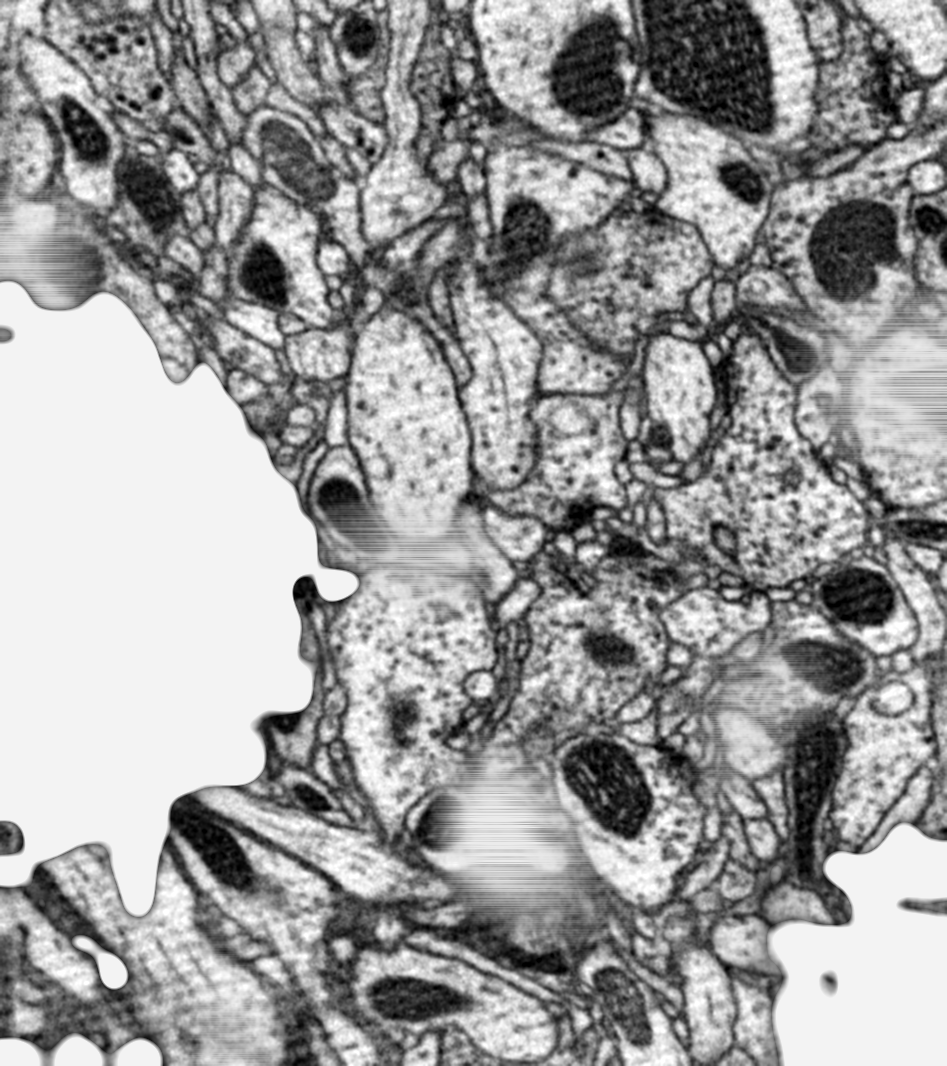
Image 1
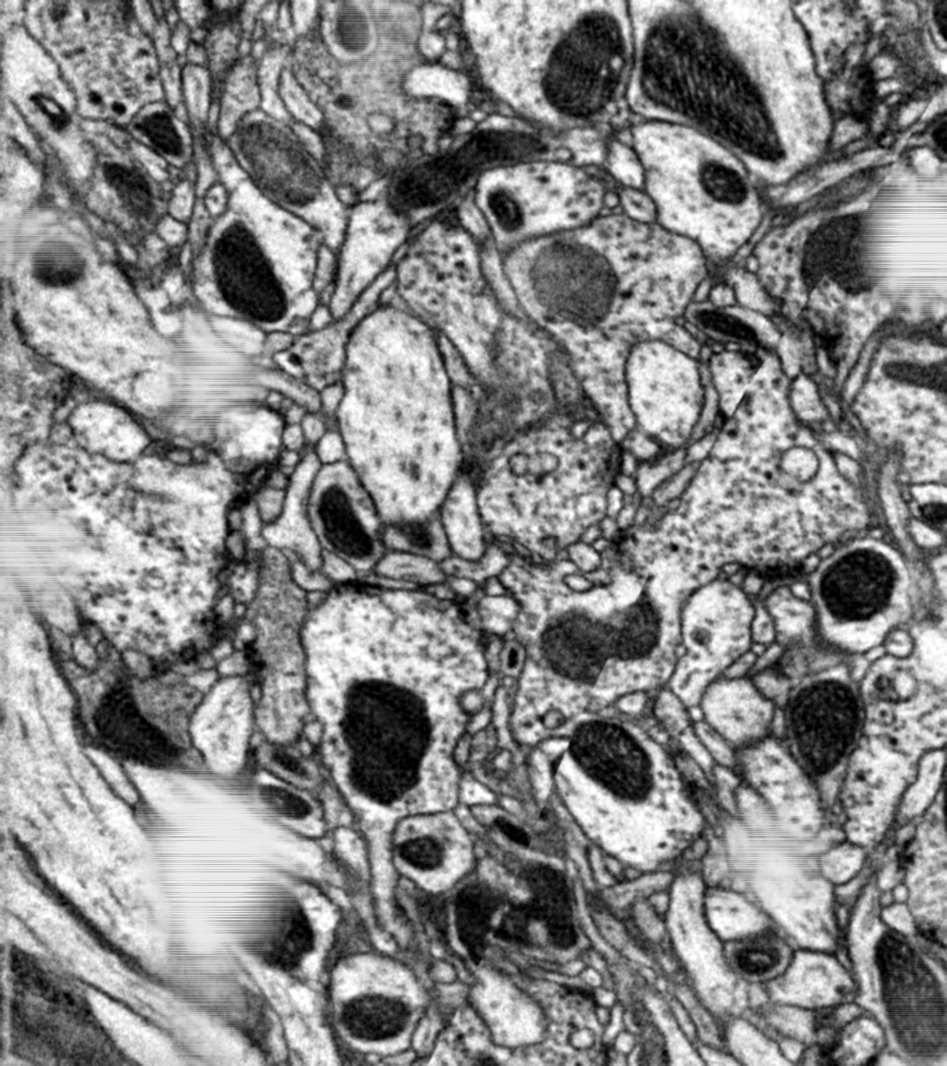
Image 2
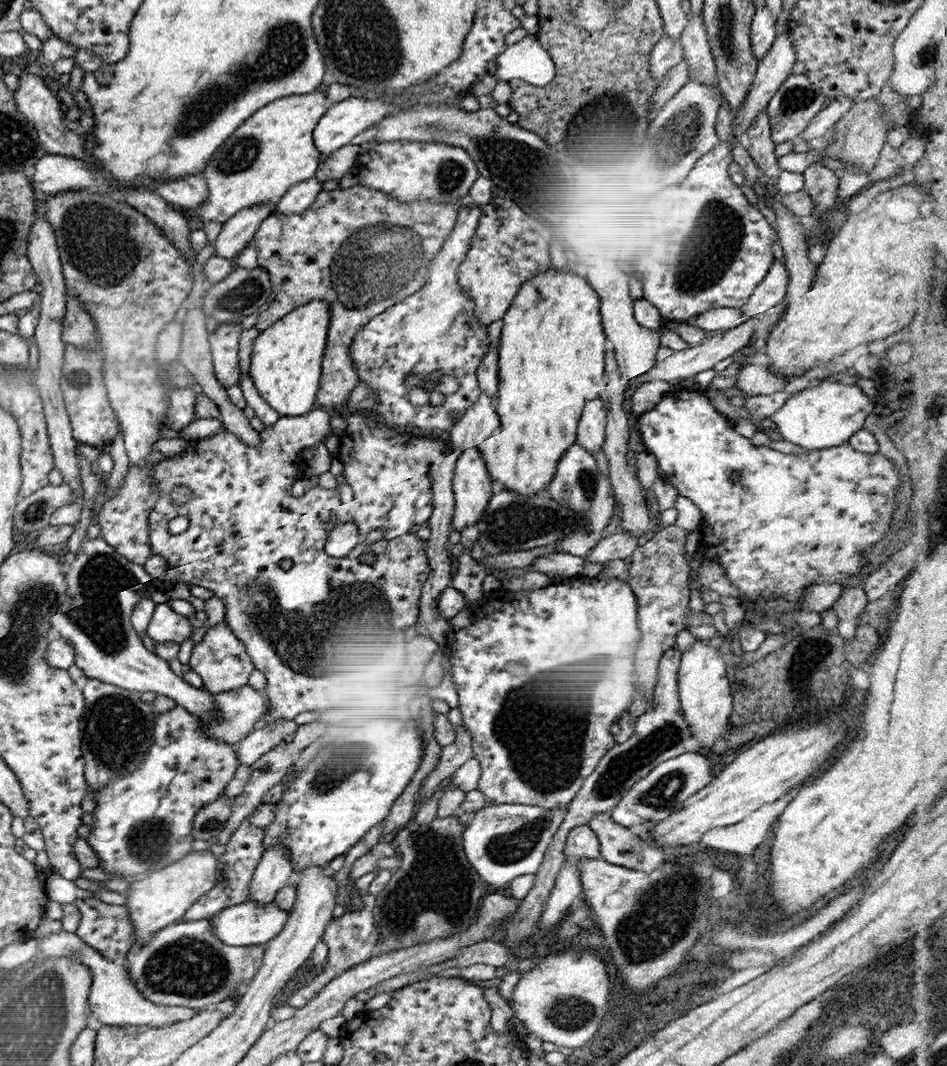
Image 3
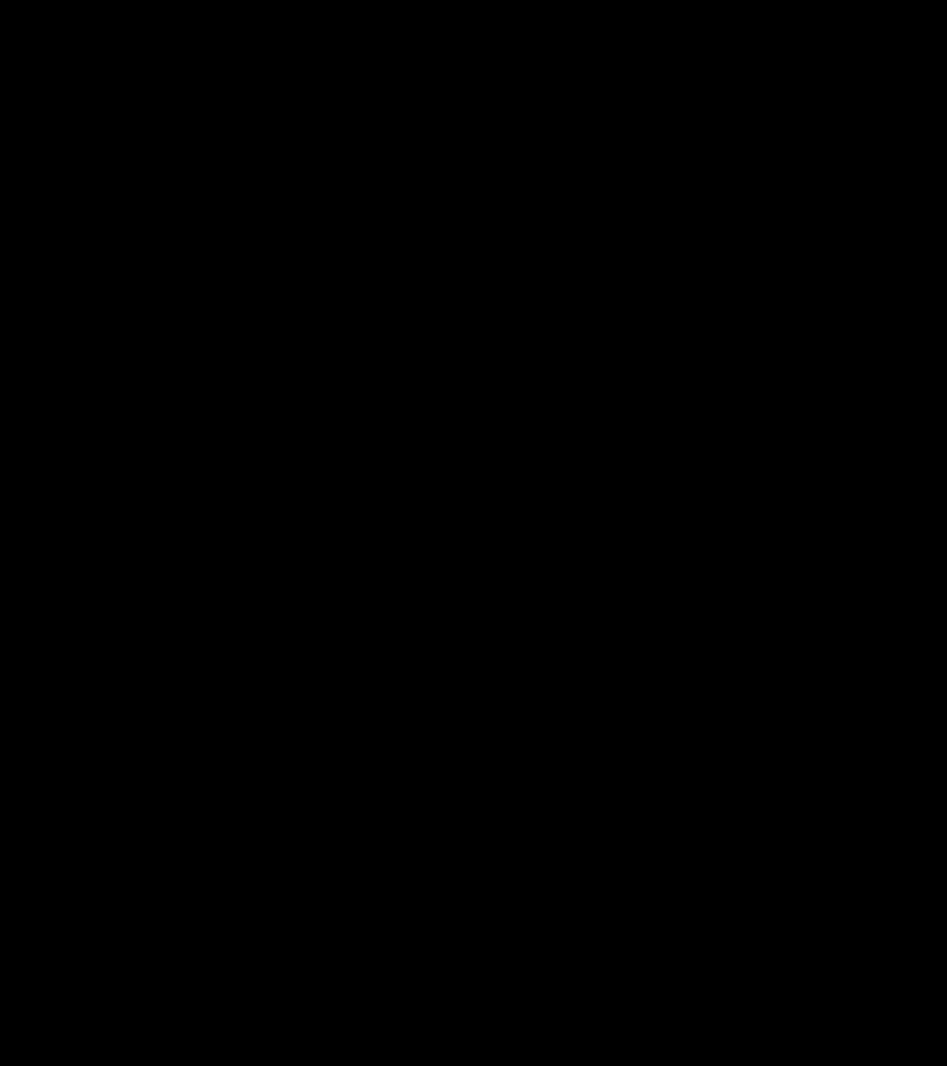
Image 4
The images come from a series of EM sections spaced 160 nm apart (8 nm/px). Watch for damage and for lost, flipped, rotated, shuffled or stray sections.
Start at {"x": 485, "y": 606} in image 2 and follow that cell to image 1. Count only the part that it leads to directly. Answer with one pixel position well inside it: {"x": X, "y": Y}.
{"x": 515, "y": 604}

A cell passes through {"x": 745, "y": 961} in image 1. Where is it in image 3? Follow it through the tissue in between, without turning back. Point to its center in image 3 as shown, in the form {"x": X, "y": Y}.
{"x": 250, "y": 924}

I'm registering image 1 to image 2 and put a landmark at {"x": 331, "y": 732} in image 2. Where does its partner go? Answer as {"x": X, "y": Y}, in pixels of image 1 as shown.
{"x": 339, "y": 718}

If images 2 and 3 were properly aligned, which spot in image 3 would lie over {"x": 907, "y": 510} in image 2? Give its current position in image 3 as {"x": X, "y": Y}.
{"x": 59, "y": 519}

